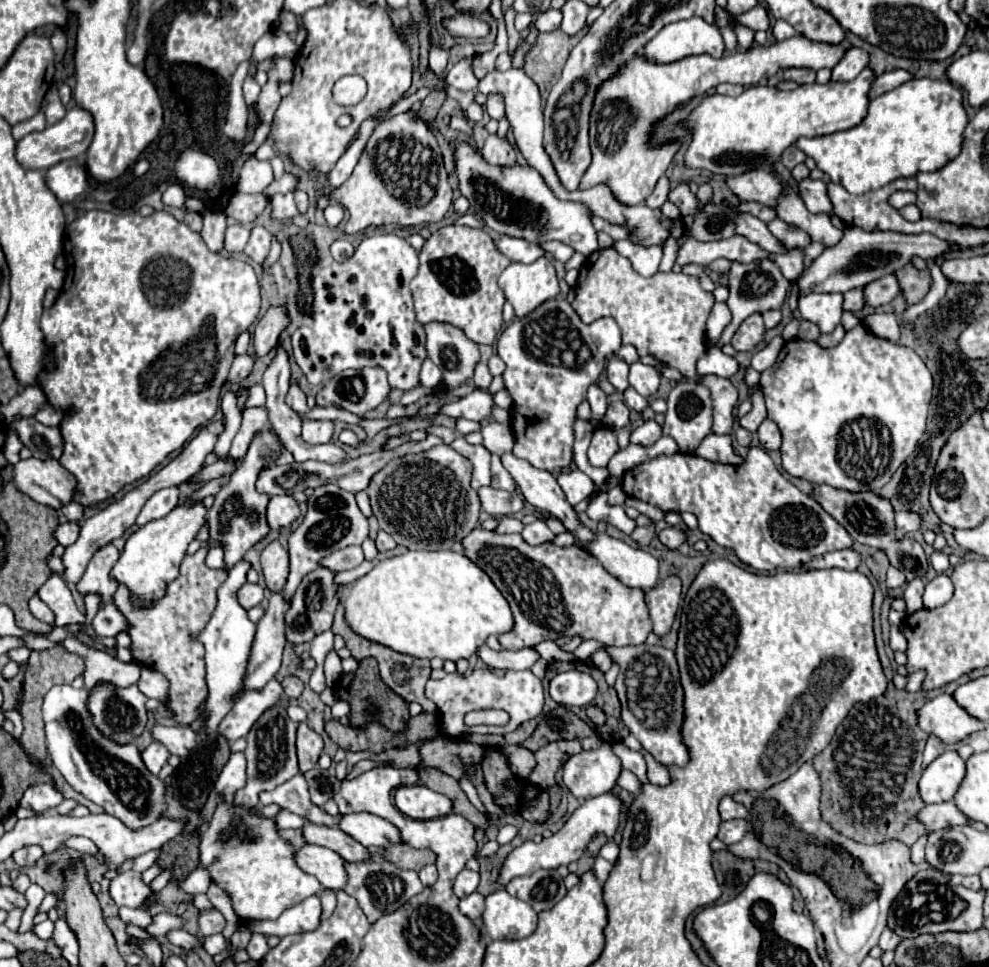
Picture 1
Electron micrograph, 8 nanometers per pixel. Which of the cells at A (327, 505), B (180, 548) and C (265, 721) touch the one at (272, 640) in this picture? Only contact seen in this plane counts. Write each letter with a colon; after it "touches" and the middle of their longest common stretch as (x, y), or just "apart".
A: touches (284, 597)
B: apart
C: apart

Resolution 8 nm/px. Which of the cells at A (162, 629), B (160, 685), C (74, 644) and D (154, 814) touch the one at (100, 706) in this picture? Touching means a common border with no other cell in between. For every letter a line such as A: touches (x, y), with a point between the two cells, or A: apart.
A: apart
B: touches (141, 691)
C: touches (113, 684)
D: touches (99, 730)

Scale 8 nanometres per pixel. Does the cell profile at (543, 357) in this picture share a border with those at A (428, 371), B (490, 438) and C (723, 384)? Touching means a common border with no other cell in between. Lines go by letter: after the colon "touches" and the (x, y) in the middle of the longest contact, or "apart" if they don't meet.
A: apart
B: touches (513, 436)
C: touches (596, 320)

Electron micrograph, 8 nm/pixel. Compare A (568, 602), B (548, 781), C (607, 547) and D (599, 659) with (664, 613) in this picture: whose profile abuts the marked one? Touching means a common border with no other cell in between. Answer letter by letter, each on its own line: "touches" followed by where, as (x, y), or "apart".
A: touches (648, 611)
B: apart
C: touches (653, 587)
D: apart

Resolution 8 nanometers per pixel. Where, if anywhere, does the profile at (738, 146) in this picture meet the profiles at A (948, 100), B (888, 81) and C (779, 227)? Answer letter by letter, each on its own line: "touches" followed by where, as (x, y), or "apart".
A: touches (838, 130)
B: touches (871, 87)
C: apart

